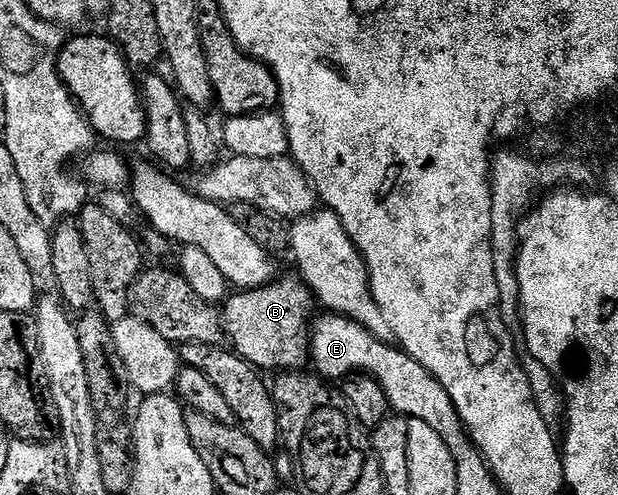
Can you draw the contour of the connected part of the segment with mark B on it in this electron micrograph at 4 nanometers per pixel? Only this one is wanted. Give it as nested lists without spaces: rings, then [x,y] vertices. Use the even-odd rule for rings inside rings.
[[[277,277],[264,287],[233,294],[222,307],[222,335],[236,355],[249,367],[265,371],[288,373],[310,353],[310,320],[314,296],[299,277]]]

